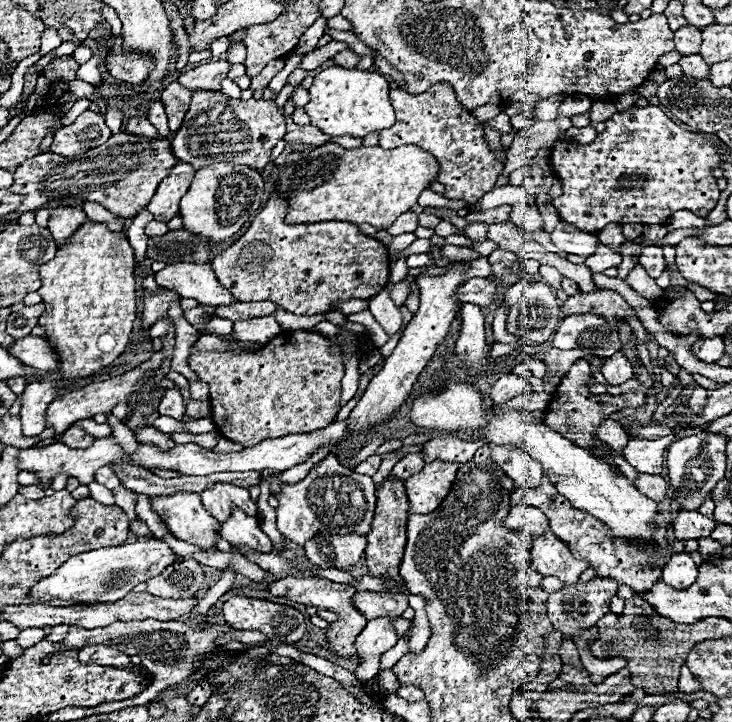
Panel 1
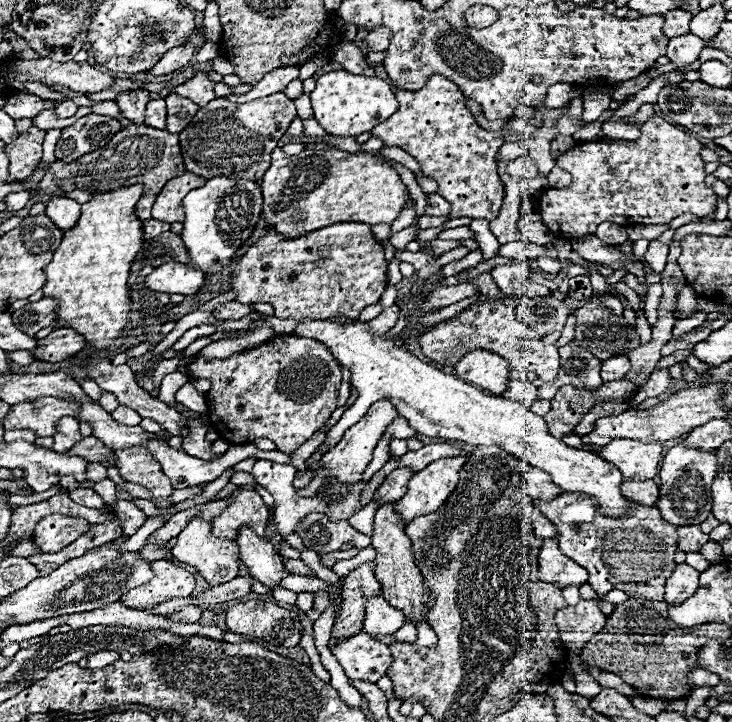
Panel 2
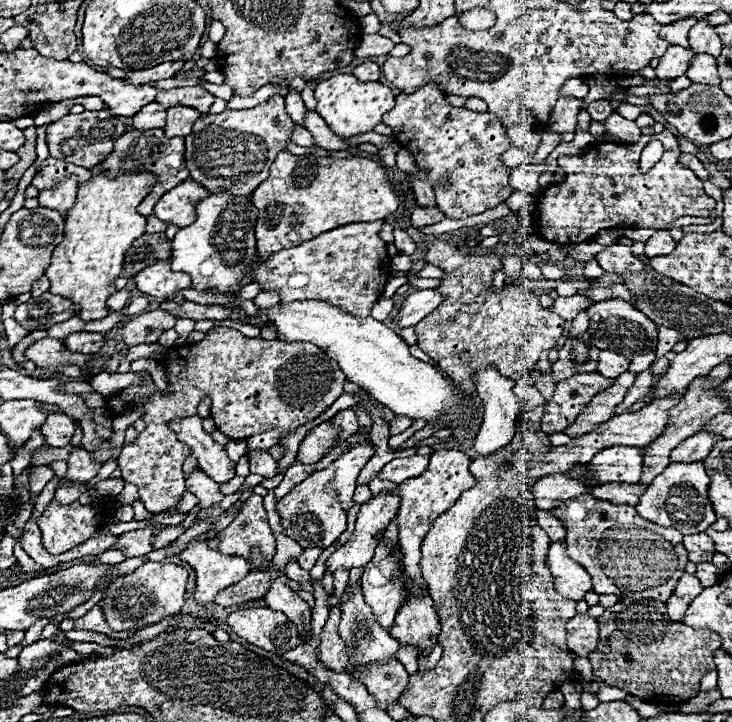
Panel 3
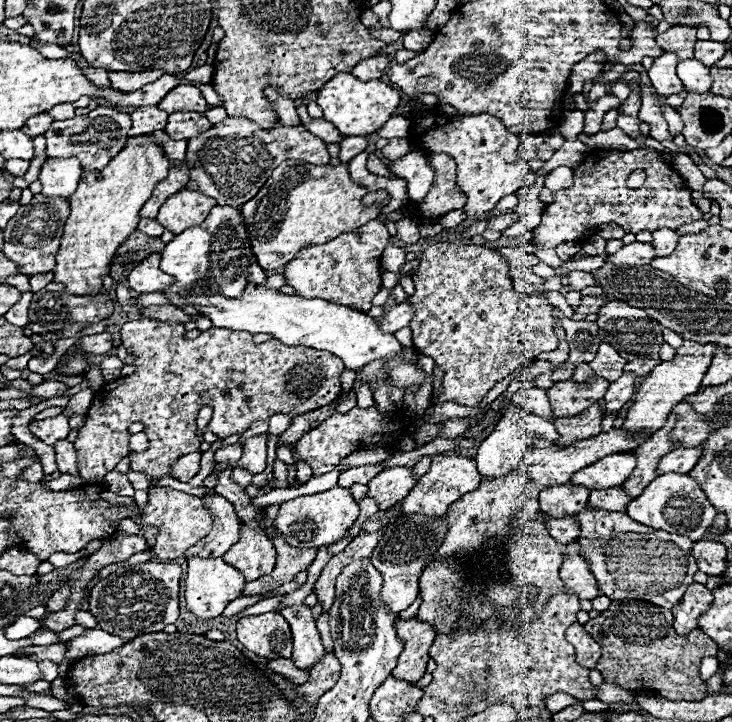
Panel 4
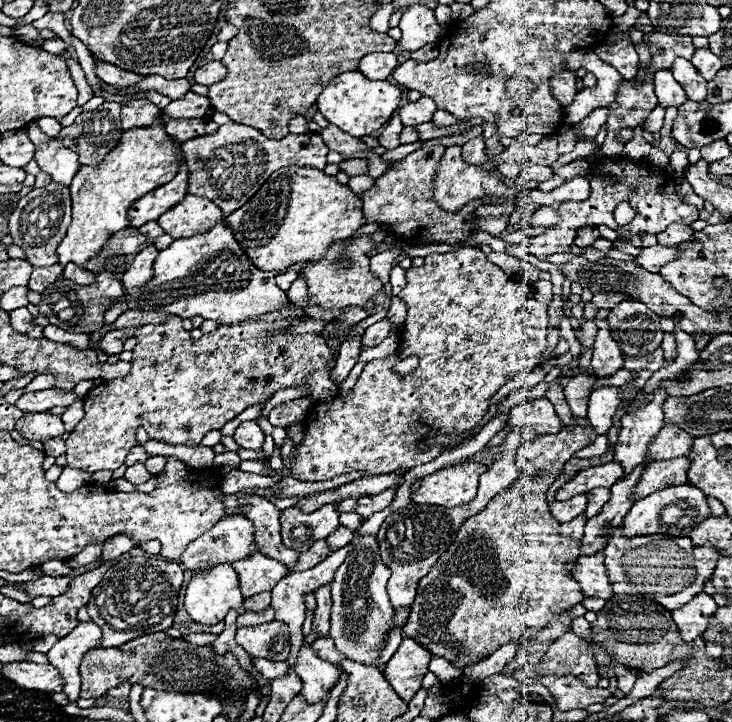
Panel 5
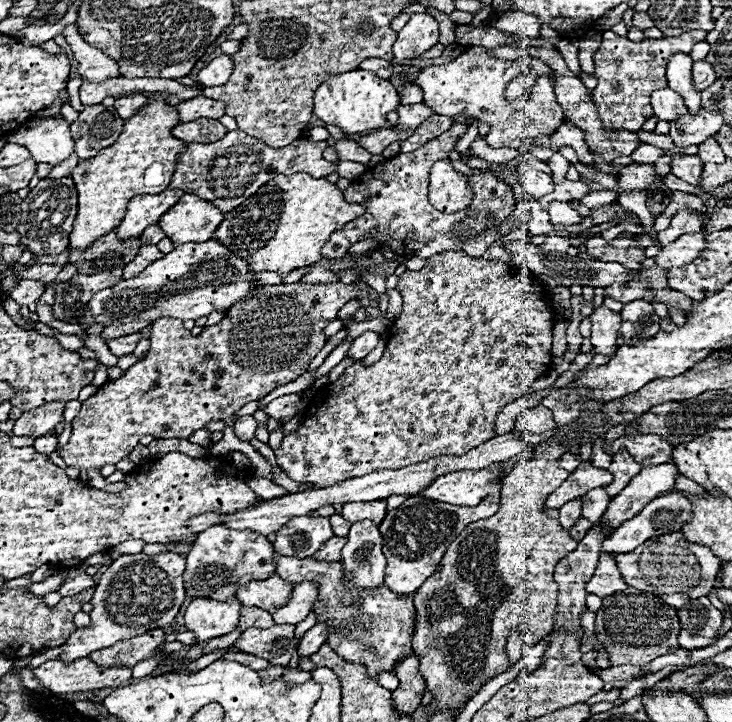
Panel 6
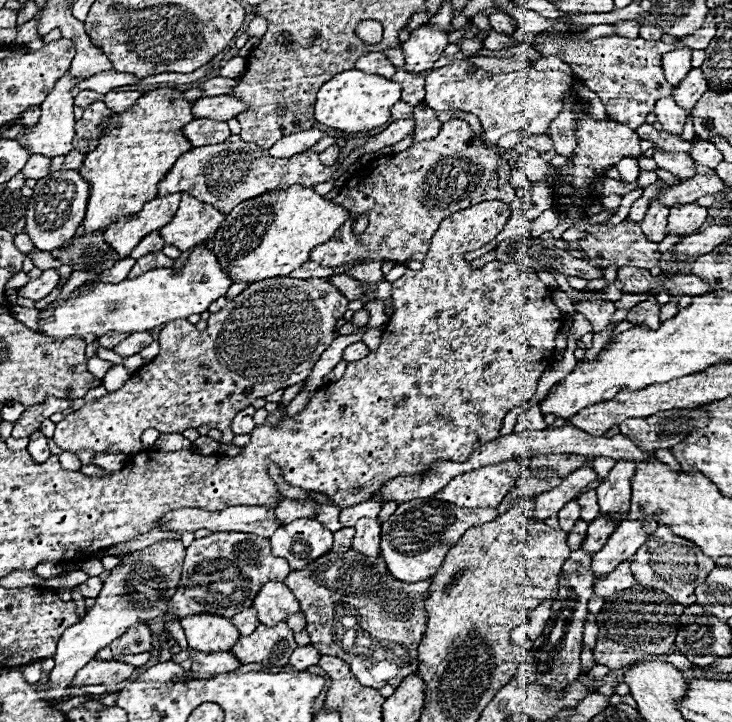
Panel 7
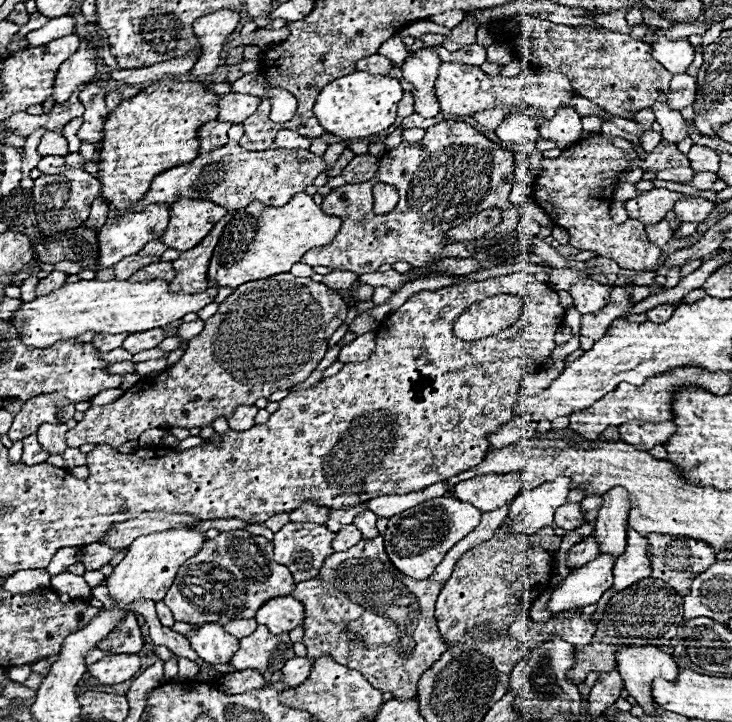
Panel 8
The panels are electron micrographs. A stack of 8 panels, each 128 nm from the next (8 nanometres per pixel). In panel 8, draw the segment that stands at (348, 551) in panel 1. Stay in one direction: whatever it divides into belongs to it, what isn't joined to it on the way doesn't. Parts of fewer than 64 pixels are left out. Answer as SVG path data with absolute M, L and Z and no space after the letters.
M290 522L286 524L280 532L274 534L274 560L284 564L296 582L306 582L316 578L316 574L320 572L320 564L324 564L324 558L328 558L328 554L334 554L332 550L332 538L334 534L320 524L312 524L312 522Z

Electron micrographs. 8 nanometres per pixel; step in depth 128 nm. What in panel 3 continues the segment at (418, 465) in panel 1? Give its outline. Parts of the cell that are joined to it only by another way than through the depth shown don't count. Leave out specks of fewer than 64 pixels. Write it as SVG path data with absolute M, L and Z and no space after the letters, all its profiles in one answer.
M398 494L394 496L374 496L370 504L360 508L356 530L350 540L338 548L326 560L326 570L334 574L340 568L358 568L366 566L374 558L380 534L386 530L390 520L396 516L400 506Z

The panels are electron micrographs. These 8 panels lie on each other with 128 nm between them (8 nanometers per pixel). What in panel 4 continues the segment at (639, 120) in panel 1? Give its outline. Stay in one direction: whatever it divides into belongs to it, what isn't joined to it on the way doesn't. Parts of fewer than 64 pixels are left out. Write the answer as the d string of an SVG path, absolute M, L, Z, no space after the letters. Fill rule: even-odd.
M654 148L638 150L592 150L586 160L574 168L574 186L558 190L556 200L544 208L542 222L534 228L530 242L538 248L556 248L562 242L576 242L596 234L602 224L618 224L626 232L638 234L640 230L680 228L702 218L700 208L692 202L690 190L680 174L666 162ZM634 170L646 172L646 182L640 190L626 186Z

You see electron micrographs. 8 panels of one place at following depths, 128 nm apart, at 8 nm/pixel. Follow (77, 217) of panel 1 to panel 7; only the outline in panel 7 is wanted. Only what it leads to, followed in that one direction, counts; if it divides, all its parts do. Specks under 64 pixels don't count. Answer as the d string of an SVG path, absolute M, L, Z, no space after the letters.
M68 72L58 78L56 86L52 88L52 94L48 94L48 98L42 104L42 116L36 124L36 128L28 134L26 142L22 140L22 144L28 144L28 152L30 154L44 154L44 156L66 156L72 150L72 140L74 140L74 98L72 98L72 88L80 82L80 78L72 78Z

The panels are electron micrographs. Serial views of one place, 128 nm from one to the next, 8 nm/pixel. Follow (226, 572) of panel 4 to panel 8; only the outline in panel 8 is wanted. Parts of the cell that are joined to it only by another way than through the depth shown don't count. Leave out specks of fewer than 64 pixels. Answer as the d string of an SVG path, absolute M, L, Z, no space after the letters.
M220 624L200 626L192 634L190 644L208 664L230 664L232 654L238 650L238 638L224 632Z

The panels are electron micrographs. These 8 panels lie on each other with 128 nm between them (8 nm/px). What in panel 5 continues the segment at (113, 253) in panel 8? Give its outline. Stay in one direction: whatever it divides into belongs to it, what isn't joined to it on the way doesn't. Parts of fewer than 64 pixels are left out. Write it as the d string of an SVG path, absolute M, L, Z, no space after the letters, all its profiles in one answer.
M180 162L178 174L172 182L160 186L152 194L146 194L146 204L132 204L128 208L130 226L140 228L140 224L160 218L160 214L164 214L166 210L176 206L176 202L184 200L184 196L186 196L186 178L188 178L188 168L186 168L184 162Z

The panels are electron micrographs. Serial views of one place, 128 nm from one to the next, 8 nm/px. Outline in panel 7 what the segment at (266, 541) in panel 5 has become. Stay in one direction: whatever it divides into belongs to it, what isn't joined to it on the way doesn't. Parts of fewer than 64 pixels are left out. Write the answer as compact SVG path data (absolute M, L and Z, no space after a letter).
M348 550L344 554L328 552L320 556L308 568L288 574L284 584L300 600L302 614L306 620L306 632L310 634L310 640L318 648L318 652L322 656L332 654L348 662L352 674L364 686L380 690L382 686L390 684L398 688L406 676L418 674L418 642L422 642L428 624L424 602L430 594L430 584L432 584L430 578L414 584L396 582L396 578L388 574L382 556L364 558L362 554L356 554L356 550Z

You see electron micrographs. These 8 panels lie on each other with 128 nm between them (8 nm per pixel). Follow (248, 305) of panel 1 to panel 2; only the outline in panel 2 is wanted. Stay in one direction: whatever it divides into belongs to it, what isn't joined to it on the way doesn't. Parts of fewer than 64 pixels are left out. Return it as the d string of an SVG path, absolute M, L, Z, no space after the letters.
M226 302L226 304L218 304L216 308L214 308L214 316L218 318L218 320L240 320L240 318L244 318L246 314L250 314L250 312L254 312L252 310L252 306L246 306L246 304L240 304L240 302Z

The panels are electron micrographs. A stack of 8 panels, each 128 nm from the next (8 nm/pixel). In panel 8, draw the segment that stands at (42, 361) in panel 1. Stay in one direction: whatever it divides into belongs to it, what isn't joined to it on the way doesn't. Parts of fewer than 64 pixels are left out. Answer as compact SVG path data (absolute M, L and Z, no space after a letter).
M154 328L154 330L146 330L146 332L136 332L136 334L130 334L122 348L126 348L128 352L136 354L136 352L142 352L142 350L150 350L150 348L156 348L162 340L164 340L164 330L162 328Z

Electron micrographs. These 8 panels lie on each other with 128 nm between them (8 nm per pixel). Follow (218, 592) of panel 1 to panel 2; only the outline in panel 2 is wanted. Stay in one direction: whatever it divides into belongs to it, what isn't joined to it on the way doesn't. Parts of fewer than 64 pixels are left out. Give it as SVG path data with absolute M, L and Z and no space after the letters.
M187 606L183 610L175 612L172 615L168 615L167 619L178 622L183 621L186 623L194 623L199 621L202 616L202 609L198 606Z

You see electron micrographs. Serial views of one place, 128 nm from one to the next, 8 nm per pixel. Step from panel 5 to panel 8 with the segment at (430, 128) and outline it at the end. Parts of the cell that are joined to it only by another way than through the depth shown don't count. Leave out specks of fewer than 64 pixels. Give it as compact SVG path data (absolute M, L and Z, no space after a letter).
M230 140L220 150L198 154L198 158L190 164L182 164L158 174L152 180L148 194L144 194L144 198L132 204L128 210L144 210L144 206L150 206L152 202L168 202L170 206L180 198L212 200L230 212L240 210L254 200L260 200L268 206L284 206L290 202L292 194L304 192L306 186L312 186L324 170L324 158L308 150L268 148L262 152L250 152L244 150L236 140Z

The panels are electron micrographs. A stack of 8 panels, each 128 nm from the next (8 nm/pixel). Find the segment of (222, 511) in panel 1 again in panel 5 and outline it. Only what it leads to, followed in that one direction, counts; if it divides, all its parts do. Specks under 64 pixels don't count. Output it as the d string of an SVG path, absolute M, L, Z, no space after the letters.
M252 554L246 560L238 560L232 564L240 578L240 588L244 598L252 598L262 592L272 592L276 582L288 574L286 566L278 560L272 560L264 554Z

